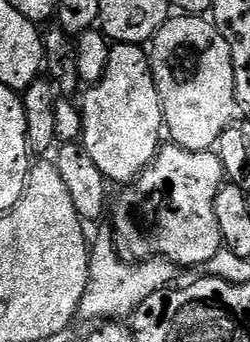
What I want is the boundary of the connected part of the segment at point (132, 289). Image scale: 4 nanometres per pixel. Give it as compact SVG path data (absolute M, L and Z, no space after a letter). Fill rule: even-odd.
M111 235L100 236L91 245L88 253L88 285L80 303L79 315L95 322L112 322L117 318L131 317L136 307L150 294L177 283L177 265L168 260L153 258L129 262L116 252ZM124 316L124 317L120 317Z

